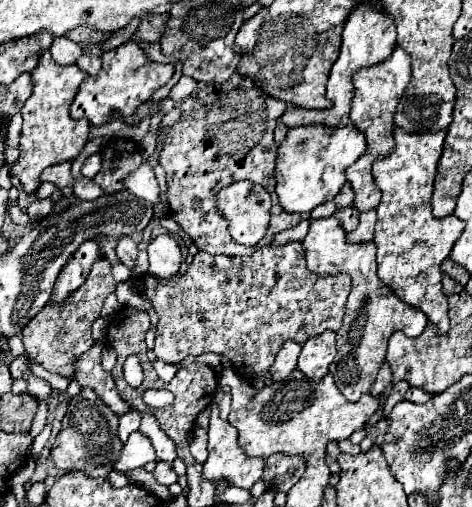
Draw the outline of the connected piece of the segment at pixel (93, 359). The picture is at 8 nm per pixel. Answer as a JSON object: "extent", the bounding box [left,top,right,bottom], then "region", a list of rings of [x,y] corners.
{"extent":[75,342,127,416],"region":[[[101,342],[93,344],[77,362],[75,362],[75,380],[81,386],[89,386],[93,388],[99,398],[117,414],[121,416],[123,412],[127,412],[127,404],[123,404],[115,382],[111,378],[109,372],[105,372],[101,368]]]}

